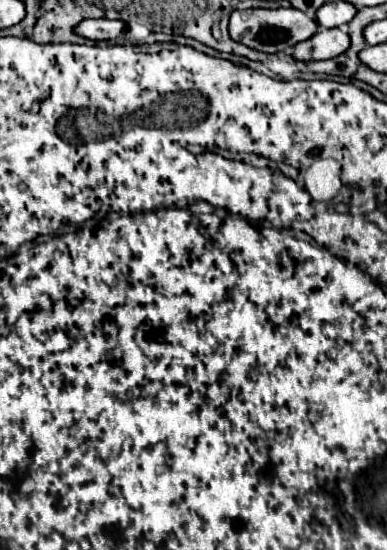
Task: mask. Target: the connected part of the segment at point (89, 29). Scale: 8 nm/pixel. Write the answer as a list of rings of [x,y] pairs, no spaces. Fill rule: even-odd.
[[[89,18],[81,20],[75,28],[77,34],[89,38],[89,40],[115,40],[127,30],[127,24],[121,20],[109,20],[109,18]]]

